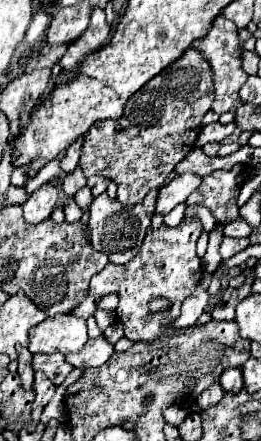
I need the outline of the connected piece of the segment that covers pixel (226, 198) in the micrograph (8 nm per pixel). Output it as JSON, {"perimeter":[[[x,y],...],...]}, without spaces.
{"perimeter":[[[234,165],[230,171],[214,171],[202,179],[202,185],[186,199],[186,205],[204,205],[212,211],[218,223],[228,225],[232,221],[240,221],[240,207],[238,207],[238,175],[242,173],[244,165]]]}

